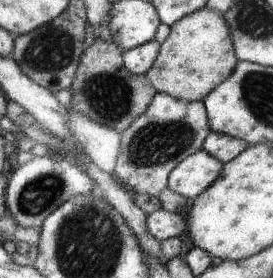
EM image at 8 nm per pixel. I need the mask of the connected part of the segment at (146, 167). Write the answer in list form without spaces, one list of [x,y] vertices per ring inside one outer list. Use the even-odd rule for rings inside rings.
[[[156,92],[149,106],[121,133],[113,177],[135,194],[147,194],[160,201],[167,212],[183,214],[188,200],[167,188],[169,172],[190,154],[202,148],[210,128],[202,101],[177,100]]]

